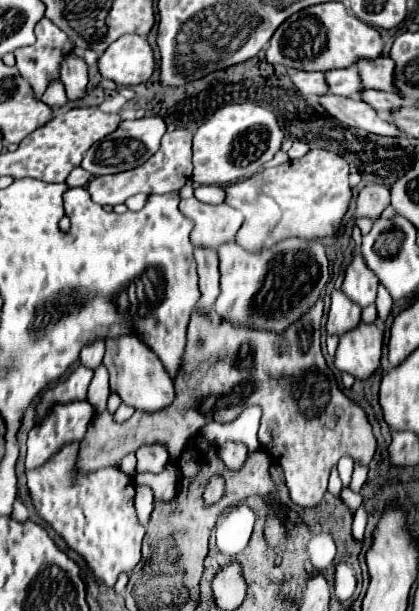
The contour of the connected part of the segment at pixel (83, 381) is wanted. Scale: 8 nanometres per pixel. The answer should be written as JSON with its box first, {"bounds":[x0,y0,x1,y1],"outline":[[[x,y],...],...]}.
{"bounds":[37,366,93,418],"outline":[[[77,366],[65,382],[55,386],[53,390],[47,390],[41,396],[41,402],[37,406],[39,418],[43,418],[47,414],[47,410],[51,408],[51,402],[59,402],[61,404],[61,402],[71,402],[71,400],[85,400],[91,378],[93,378],[93,370],[91,368]]]}

